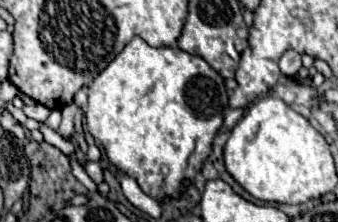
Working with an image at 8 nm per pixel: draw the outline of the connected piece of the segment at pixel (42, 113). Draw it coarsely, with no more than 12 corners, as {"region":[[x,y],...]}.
{"region":[[24,104],[28,118],[44,122],[50,110],[42,104]]}

